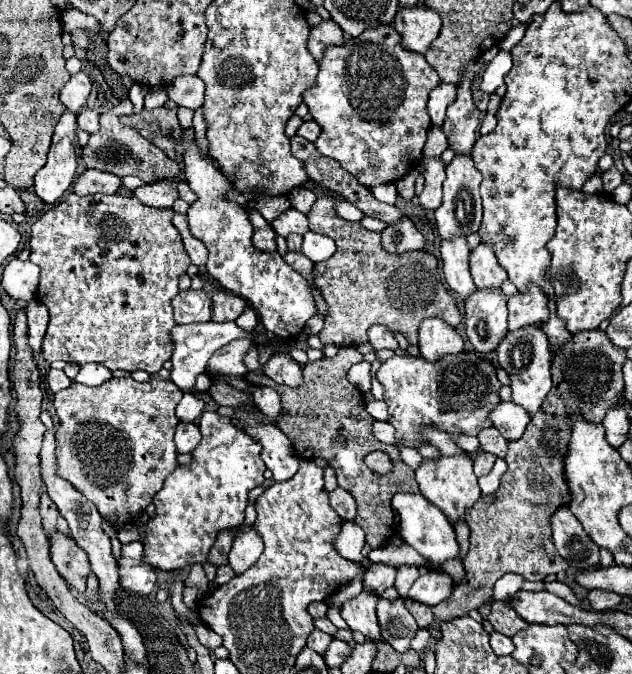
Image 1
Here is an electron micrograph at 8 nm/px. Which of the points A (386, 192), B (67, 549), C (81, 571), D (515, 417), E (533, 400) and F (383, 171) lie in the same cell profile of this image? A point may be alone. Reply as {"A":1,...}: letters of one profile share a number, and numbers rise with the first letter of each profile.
{"A":1,"B":2,"C":2,"D":3,"E":4,"F":5}

